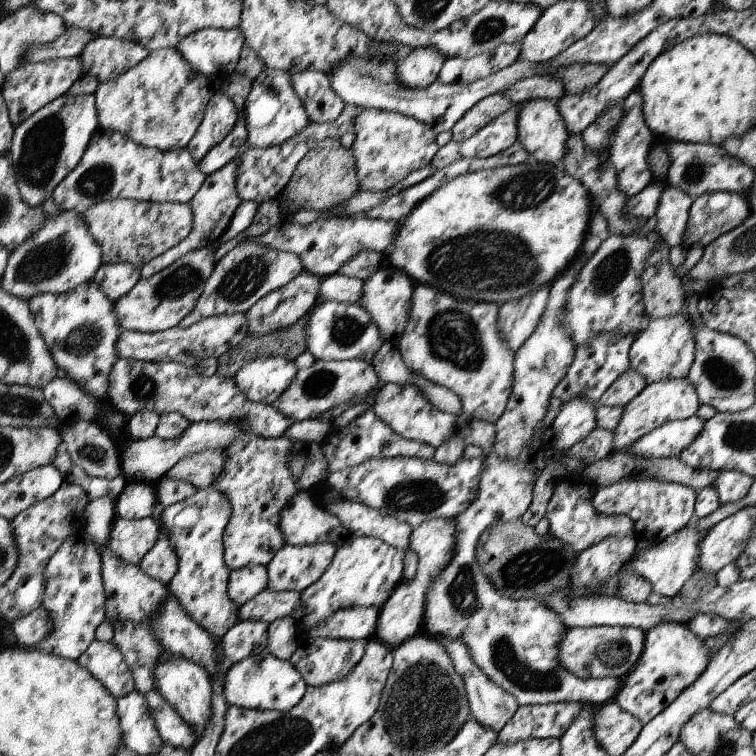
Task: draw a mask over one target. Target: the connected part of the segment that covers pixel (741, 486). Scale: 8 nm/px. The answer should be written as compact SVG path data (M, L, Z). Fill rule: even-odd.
M739 470L718 471L719 477L713 484L719 494L722 505L737 503L742 500L754 484L754 479Z

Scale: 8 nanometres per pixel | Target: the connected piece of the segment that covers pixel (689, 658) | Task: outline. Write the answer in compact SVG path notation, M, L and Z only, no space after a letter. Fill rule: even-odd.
M675 622L658 623L647 630L645 645L632 670L622 678L621 688L617 690L615 701L620 708L647 725L660 714L684 689L692 686L708 668L711 650L703 639L696 636L688 624Z

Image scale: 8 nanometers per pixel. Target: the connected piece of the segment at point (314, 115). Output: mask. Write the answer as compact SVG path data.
M305 70L293 73L291 81L312 123L334 122L347 107L331 87L331 78L324 73Z

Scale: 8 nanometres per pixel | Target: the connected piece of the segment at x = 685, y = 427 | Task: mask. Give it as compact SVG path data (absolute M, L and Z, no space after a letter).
M698 415L667 422L646 433L626 453L636 453L644 458L679 456L699 436L705 422Z

